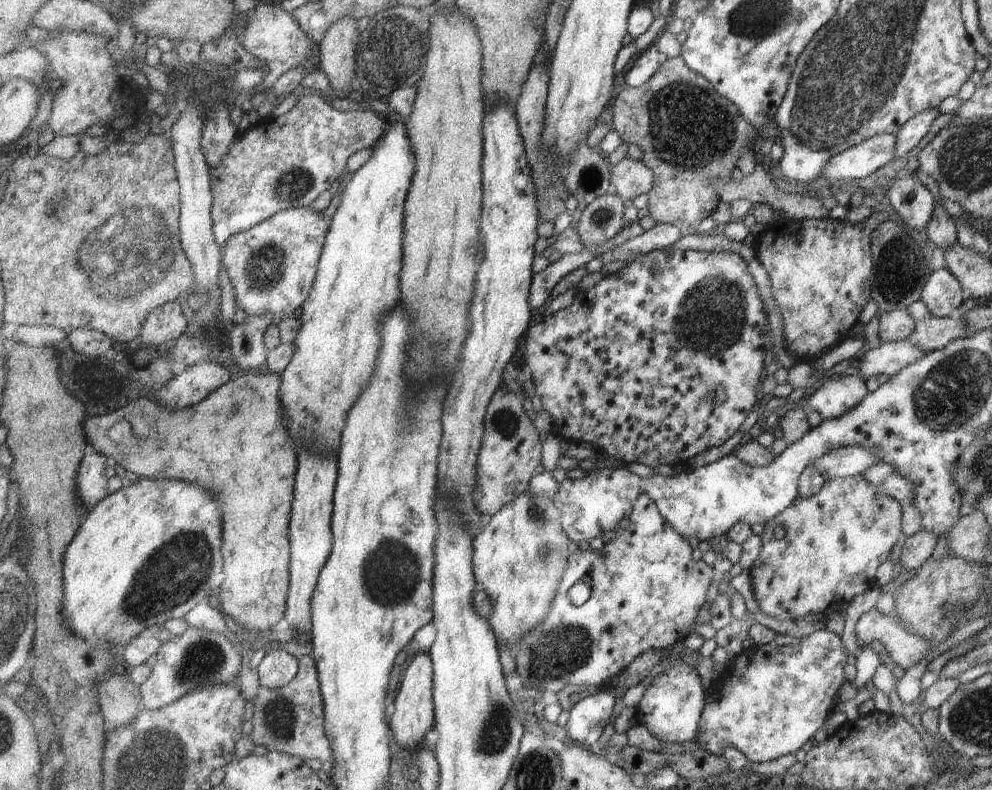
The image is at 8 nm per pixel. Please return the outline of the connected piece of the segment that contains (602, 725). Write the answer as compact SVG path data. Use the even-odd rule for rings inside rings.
M609 687L600 694L582 700L570 711L570 719L565 728L569 737L586 746L598 747L598 740L604 736L614 708L616 698Z

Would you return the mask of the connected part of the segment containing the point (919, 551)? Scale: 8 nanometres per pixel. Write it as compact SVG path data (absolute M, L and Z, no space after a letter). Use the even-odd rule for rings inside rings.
M924 528L916 532L914 536L907 537L899 557L902 566L906 570L920 568L932 557L938 539L932 532L924 530Z

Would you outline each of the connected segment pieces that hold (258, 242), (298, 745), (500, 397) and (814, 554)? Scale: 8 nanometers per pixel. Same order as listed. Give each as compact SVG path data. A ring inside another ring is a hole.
M311 206L286 209L252 230L233 235L223 246L224 273L232 280L238 305L249 316L274 314L281 323L304 307L317 284L333 218Z
M309 654L300 659L300 664L300 674L292 684L276 690L263 686L260 690L251 718L254 720L252 740L258 746L266 747L269 752L283 752L304 760L334 763L334 749L326 732L325 696L317 659Z
M501 389L494 395L486 417L485 443L478 466L478 488L474 500L478 512L492 517L500 514L508 504L529 492L534 474L542 466L542 436L528 416L529 400L519 393Z
M860 474L849 476L848 478L832 478L832 480L825 480L822 490L820 490L816 496L812 496L812 498L798 497L786 510L783 510L778 516L775 516L764 525L764 530L761 534L763 545L758 558L754 561L750 569L752 598L756 600L758 608L760 608L765 615L778 618L778 620L794 620L808 614L824 614L827 616L838 610L840 610L840 612L846 610L855 596L878 586L876 582L877 568L883 562L891 559L892 546L896 544L898 536L903 533L903 507L904 505L901 502L890 498L890 496L886 496L886 493L882 494L876 486L872 486L872 484L870 484L868 480L864 480ZM778 526L782 526L786 532L783 538L776 538L775 536L774 530Z

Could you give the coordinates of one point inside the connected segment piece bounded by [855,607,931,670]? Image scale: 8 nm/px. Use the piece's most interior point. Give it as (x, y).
(908, 650)

